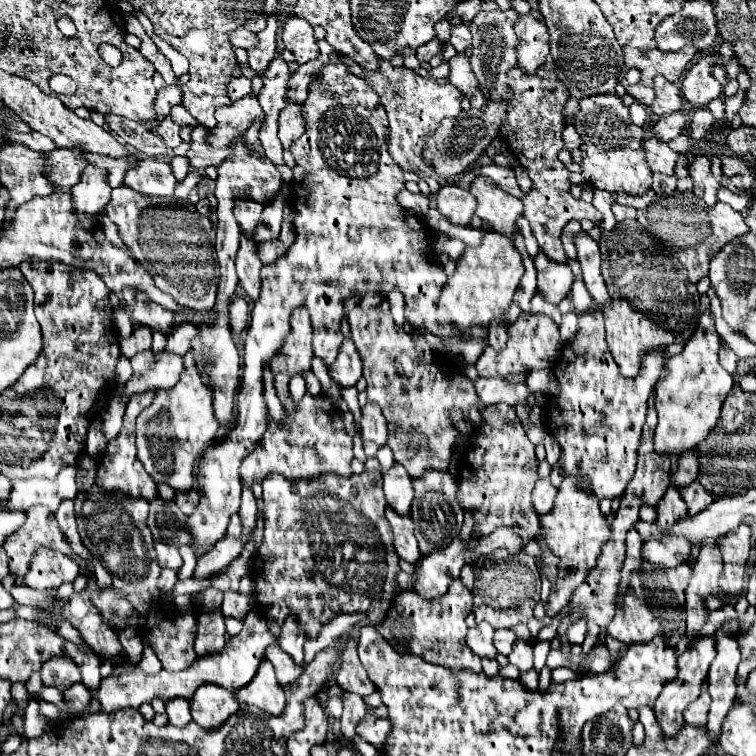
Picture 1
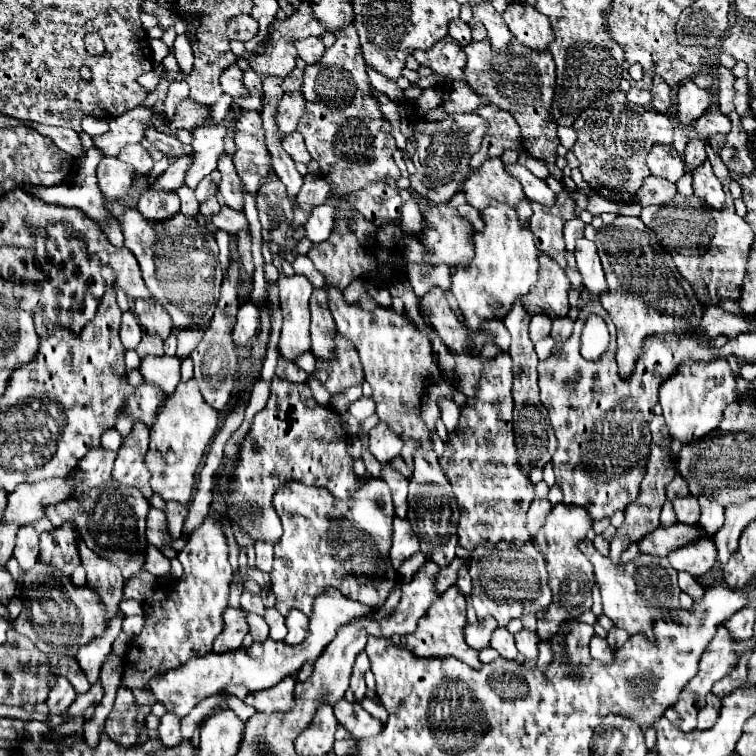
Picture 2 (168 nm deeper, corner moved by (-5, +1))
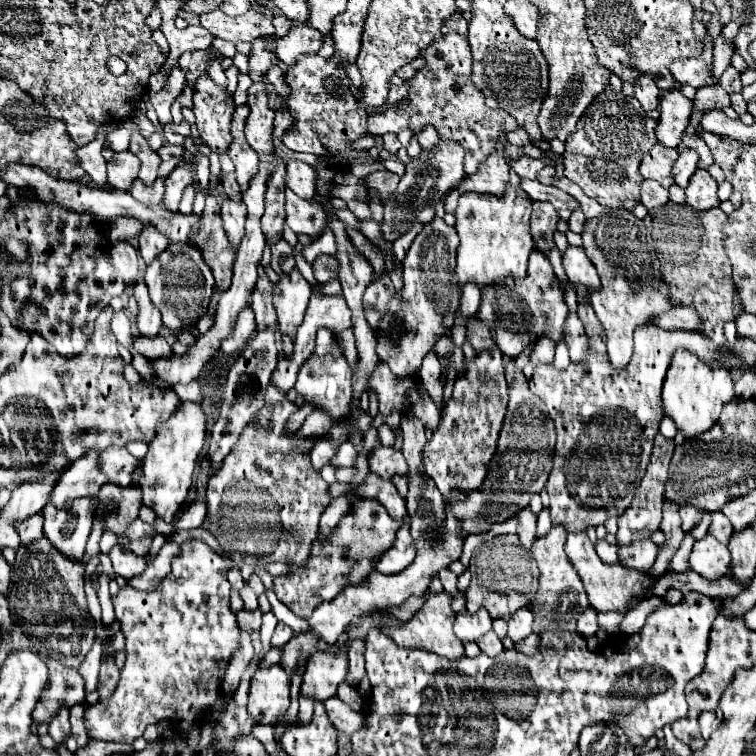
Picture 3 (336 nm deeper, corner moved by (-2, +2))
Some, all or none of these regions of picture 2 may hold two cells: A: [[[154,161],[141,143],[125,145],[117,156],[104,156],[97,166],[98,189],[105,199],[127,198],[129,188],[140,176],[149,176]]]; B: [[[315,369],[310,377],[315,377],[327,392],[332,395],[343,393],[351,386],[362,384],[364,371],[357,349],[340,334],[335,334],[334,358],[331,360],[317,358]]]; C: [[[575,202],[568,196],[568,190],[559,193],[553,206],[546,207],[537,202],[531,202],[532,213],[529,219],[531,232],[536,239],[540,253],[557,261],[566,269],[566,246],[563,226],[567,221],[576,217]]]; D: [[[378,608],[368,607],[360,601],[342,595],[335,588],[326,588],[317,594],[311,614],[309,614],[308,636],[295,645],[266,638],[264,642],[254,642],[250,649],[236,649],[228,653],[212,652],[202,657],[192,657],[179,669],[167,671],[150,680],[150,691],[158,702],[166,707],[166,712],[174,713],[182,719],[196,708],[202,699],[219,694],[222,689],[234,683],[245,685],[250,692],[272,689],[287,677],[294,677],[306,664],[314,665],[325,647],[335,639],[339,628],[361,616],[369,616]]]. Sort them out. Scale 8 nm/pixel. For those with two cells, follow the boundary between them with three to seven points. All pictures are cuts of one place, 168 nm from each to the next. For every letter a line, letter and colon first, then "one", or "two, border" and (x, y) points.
A: two, border (115, 156), (125, 163), (129, 163), (137, 177)
B: one
C: one
D: one

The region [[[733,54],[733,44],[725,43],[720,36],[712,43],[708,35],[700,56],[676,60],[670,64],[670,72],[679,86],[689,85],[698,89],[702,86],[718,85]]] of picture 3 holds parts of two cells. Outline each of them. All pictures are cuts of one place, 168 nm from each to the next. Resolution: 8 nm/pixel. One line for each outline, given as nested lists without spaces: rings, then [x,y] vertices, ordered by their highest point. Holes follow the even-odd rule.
[[[708,35],[700,56],[679,59],[670,64],[670,72],[679,86],[689,85],[694,89],[702,86],[714,86],[711,67],[713,64],[713,43]]]
[[[720,36],[716,37],[715,42],[713,42],[713,64],[711,67],[714,85],[718,85],[722,73],[731,63],[733,54],[735,54],[733,44],[725,43],[724,38]]]

